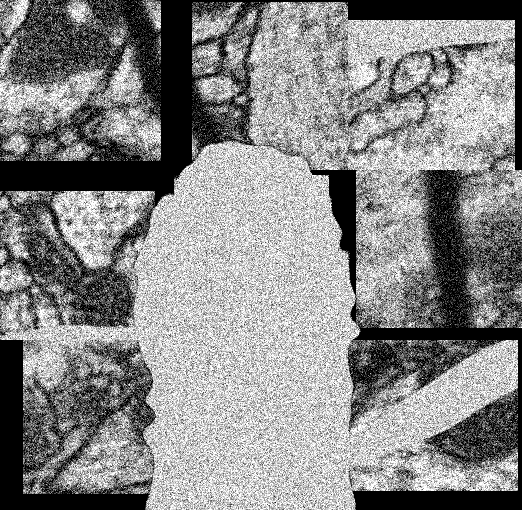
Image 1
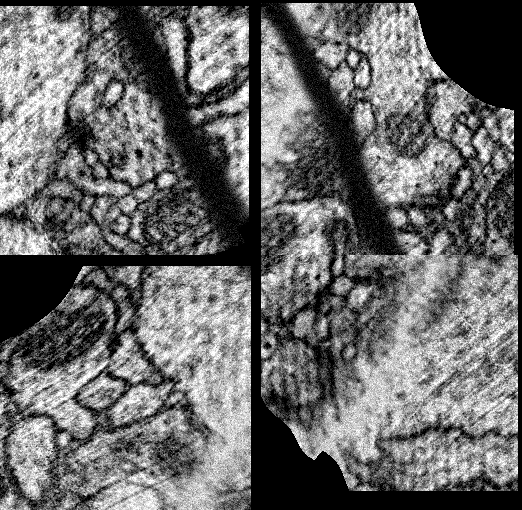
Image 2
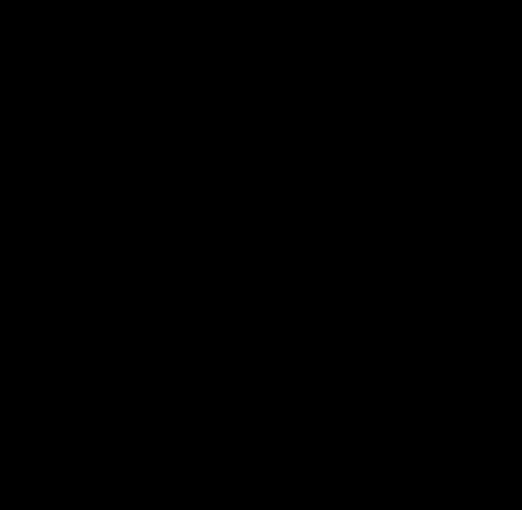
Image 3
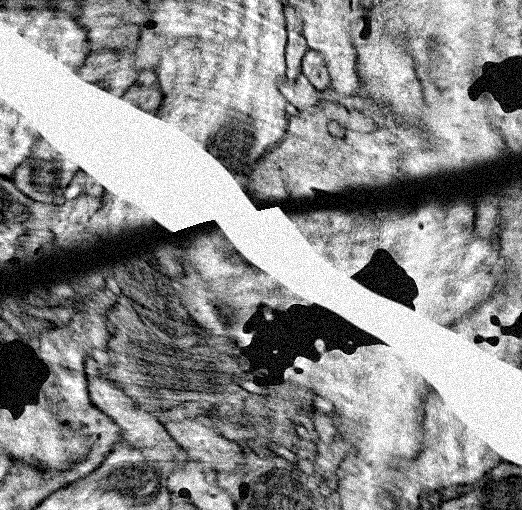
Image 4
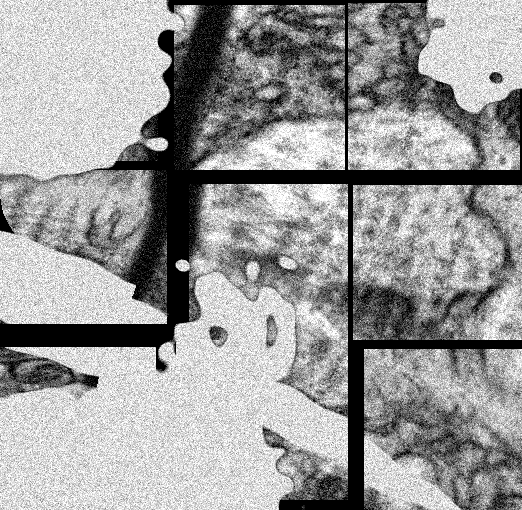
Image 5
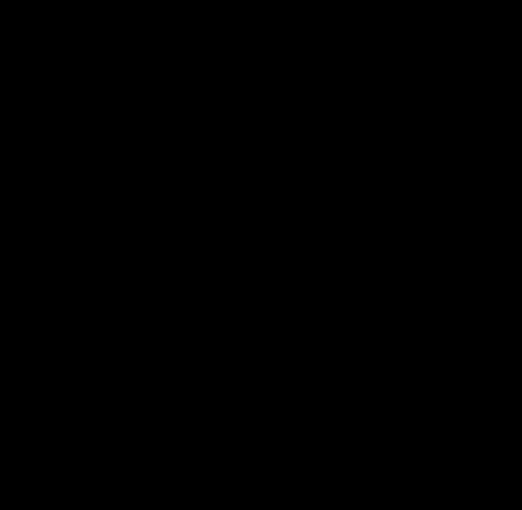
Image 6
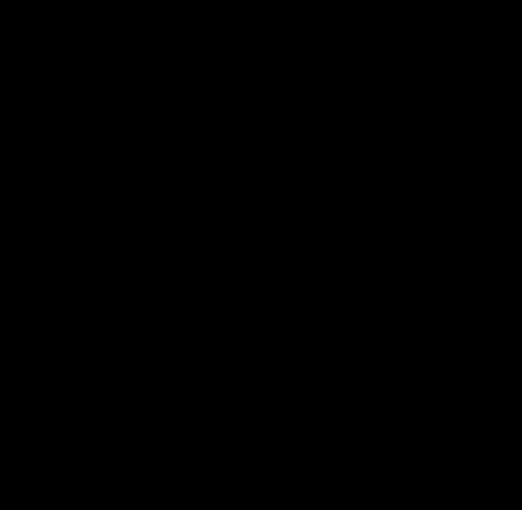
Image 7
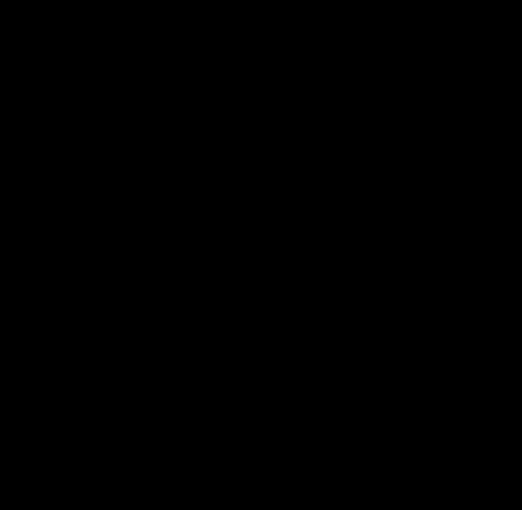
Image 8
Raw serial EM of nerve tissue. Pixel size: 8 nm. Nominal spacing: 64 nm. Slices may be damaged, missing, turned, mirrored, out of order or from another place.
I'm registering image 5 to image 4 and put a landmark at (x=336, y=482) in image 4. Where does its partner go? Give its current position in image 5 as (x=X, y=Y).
(x=406, y=27)

